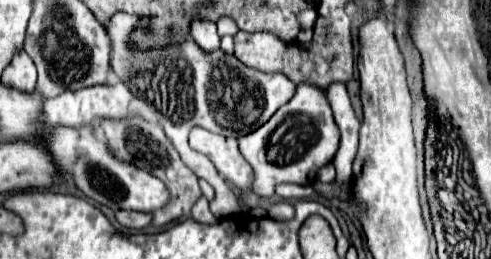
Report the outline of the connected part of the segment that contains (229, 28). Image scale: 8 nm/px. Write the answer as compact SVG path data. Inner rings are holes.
M221 18L217 28L219 28L219 36L235 36L239 32L237 24L231 18Z

